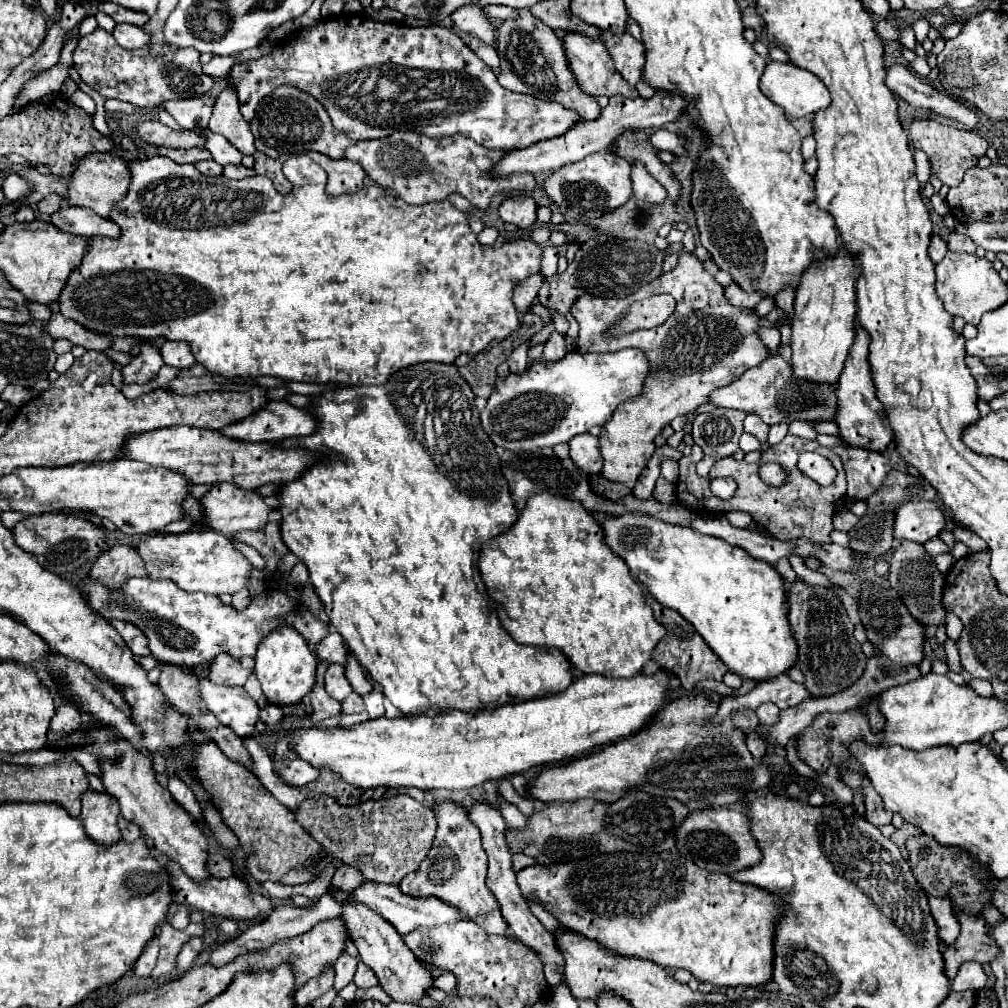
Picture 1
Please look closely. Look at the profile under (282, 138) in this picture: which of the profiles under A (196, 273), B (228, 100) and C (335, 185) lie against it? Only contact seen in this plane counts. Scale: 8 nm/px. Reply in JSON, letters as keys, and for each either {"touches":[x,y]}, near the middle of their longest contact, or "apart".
{"A":{"touches":[294,155]},"B":{"touches":[253,136]},"C":{"touches":[325,154]}}

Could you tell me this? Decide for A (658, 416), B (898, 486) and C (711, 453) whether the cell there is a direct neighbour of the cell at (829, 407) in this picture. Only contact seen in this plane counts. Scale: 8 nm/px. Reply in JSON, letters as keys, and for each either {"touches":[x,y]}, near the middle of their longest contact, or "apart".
{"A":{"touches":[737,377]},"B":"apart","C":{"touches":[733,408]}}

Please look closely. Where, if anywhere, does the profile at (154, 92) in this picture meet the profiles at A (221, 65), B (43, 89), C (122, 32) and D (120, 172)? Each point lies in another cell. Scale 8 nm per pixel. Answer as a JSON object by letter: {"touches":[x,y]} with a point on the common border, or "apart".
{"A":{"touches":[206,74]},"B":{"touches":[73,51]},"C":{"touches":[122,46]},"D":"apart"}

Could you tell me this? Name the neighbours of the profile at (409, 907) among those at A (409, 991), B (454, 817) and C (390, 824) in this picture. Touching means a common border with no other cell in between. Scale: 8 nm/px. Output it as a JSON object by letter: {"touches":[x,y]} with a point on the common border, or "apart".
{"A":{"touches":[378,914]},"B":{"touches":[429,897]},"C":{"touches":[381,882]}}

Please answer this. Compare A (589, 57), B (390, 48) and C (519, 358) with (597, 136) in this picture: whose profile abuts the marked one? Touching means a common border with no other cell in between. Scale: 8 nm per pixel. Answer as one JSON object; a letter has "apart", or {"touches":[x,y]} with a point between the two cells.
{"A":{"touches":[623,96]},"B":{"touches":[546,139]},"C":"apart"}

